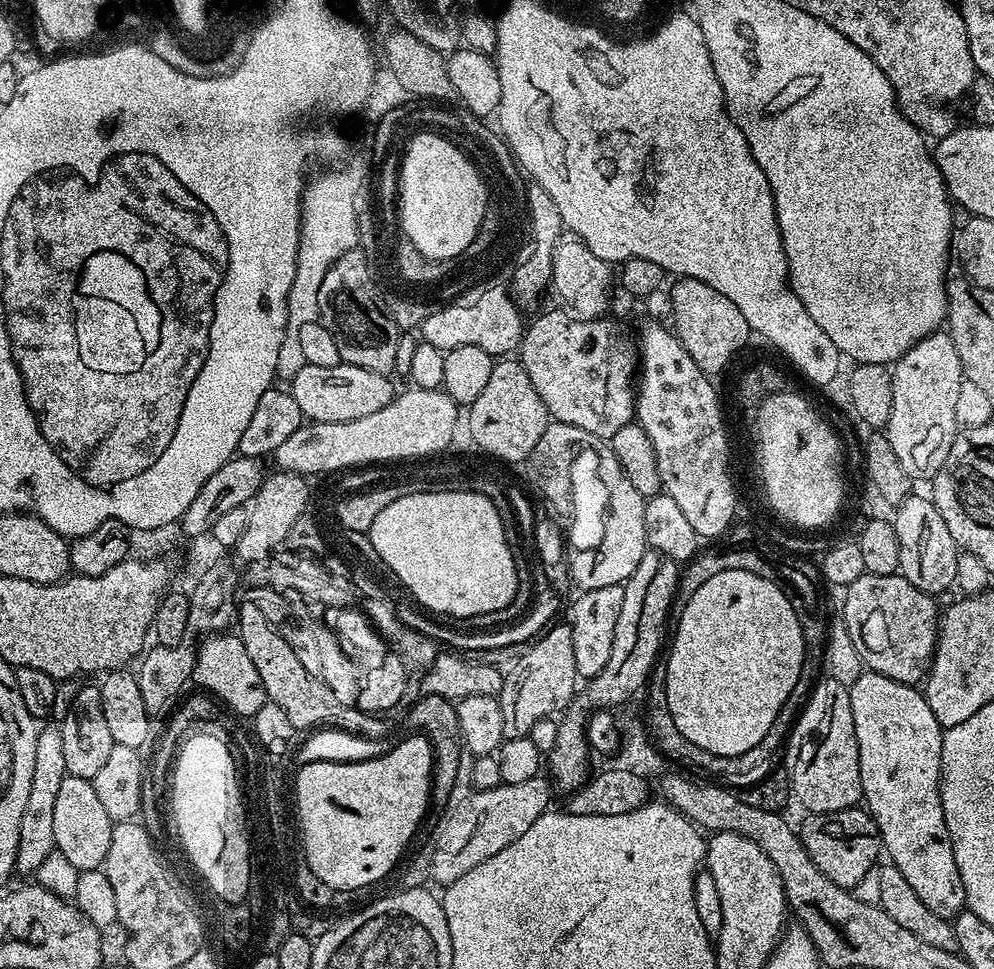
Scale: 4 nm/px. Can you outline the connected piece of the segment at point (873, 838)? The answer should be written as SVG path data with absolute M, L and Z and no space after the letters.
M857 806L837 812L818 812L807 818L809 820L804 825L799 825L798 831L801 842L806 846L806 854L810 854L814 866L818 866L818 870L822 870L822 874L826 874L826 878L830 878L830 882L849 890L859 889L866 874L870 874L870 870L877 867L878 861L881 859L879 856L882 856L880 831L874 817L863 807Z

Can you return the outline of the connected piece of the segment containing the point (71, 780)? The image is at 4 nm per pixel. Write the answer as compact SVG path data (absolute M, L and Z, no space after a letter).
M67 775L58 790L54 805L54 838L56 851L66 854L66 859L81 872L99 868L110 850L110 834L114 821L106 814L98 794L94 794L91 780Z

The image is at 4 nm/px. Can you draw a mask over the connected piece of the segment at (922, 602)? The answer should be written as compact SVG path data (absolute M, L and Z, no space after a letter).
M865 574L848 585L844 596L844 613L842 619L846 630L850 630L850 638L854 641L854 650L858 650L863 667L869 672L877 672L894 682L919 685L928 675L932 666L932 655L936 653L938 635L938 608L931 595L918 586L914 586L906 577L879 576Z

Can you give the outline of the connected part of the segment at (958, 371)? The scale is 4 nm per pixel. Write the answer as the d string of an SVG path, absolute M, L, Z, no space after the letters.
M937 330L929 334L926 338L922 338L910 350L906 350L906 354L902 354L900 359L891 365L892 369L892 385L894 386L894 407L890 409L890 422L886 429L886 435L890 446L894 449L894 454L898 457L898 462L902 462L902 470L906 470L906 474L913 478L925 476L931 478L938 474L938 470L942 470L942 462L946 462L946 454L950 454L950 446L954 446L958 425L955 420L957 413L957 397L958 390L961 389L965 380L964 371L962 370L962 362L958 362L958 350L954 346L952 339L948 337L947 331Z

